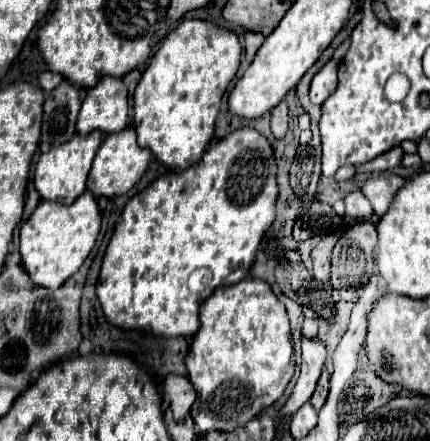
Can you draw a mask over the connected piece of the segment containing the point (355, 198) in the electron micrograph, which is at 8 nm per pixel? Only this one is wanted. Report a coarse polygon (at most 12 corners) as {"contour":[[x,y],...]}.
{"contour":[[360,190],[346,194],[346,220],[370,220],[370,202]]}

